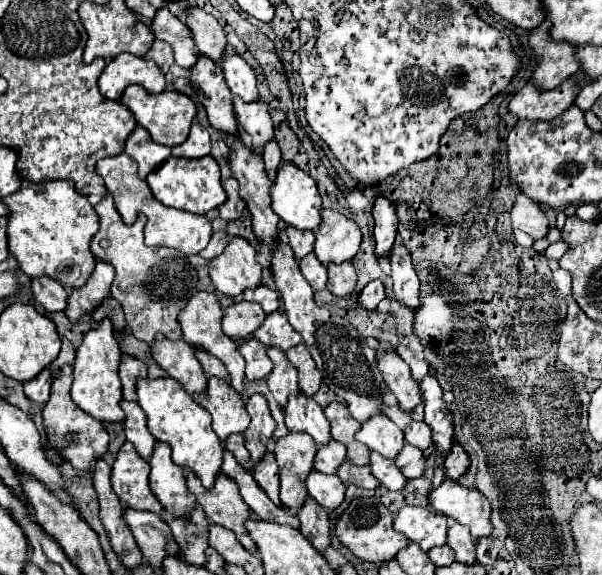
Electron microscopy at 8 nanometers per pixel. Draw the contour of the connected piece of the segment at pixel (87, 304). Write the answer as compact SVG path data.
M96 259L96 269L88 277L84 289L72 289L68 295L68 309L64 311L70 321L78 321L82 313L90 313L98 303L110 295L110 285L114 281L114 269Z

